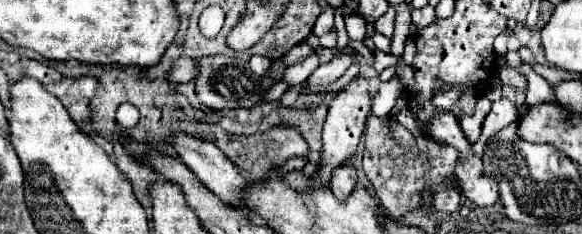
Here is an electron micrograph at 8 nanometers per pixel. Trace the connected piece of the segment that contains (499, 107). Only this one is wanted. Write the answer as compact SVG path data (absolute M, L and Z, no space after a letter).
M501 98L493 102L491 110L482 124L481 138L473 144L475 154L481 156L489 138L515 121L517 121L517 108L508 99Z

